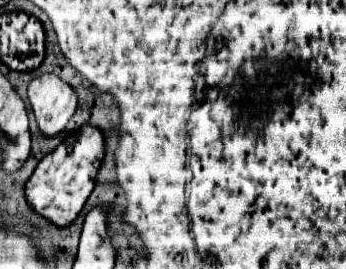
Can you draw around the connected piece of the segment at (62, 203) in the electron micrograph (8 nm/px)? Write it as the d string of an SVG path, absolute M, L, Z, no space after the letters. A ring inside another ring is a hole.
M84 125L80 131L68 135L52 153L48 153L24 187L24 197L30 209L46 217L56 227L68 227L82 211L86 199L96 185L96 173L104 157L104 135L92 125Z

